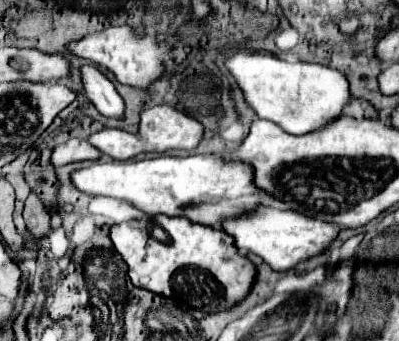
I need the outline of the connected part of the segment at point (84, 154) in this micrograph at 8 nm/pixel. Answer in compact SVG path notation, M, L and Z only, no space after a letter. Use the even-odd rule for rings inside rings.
M68 139L66 143L62 145L56 145L52 149L52 165L54 167L60 167L60 165L66 165L66 163L74 163L74 161L96 161L100 159L100 151L96 147L92 147L88 141L84 139Z

